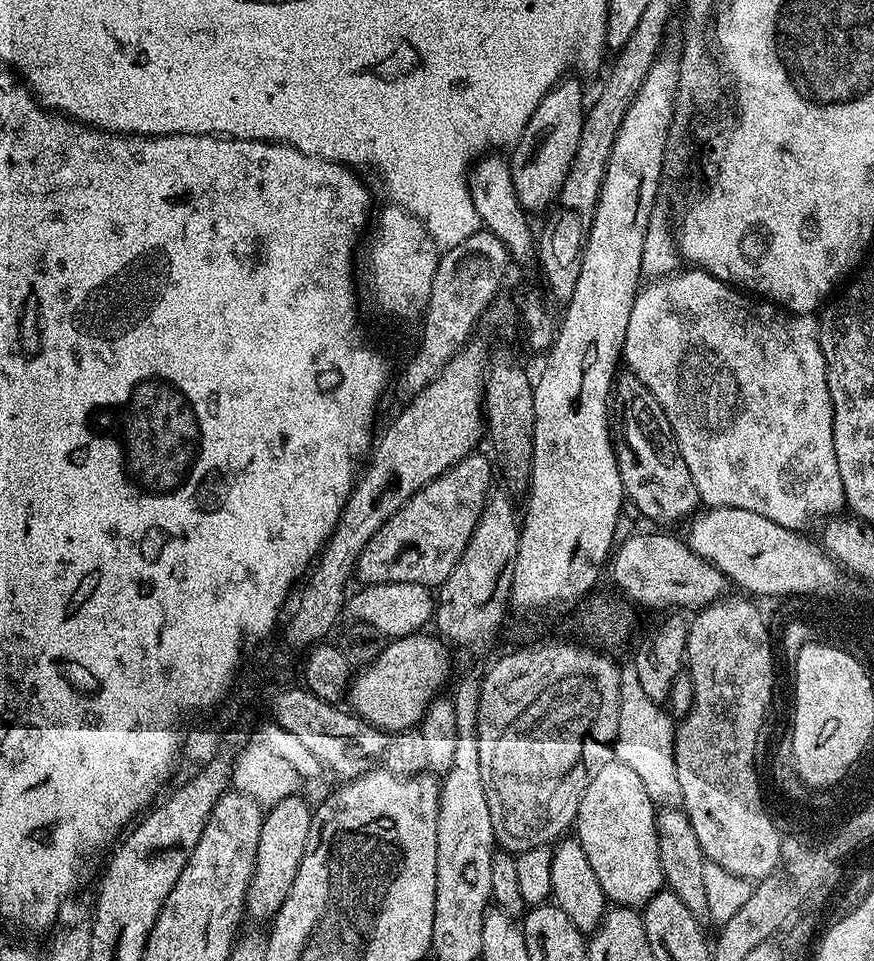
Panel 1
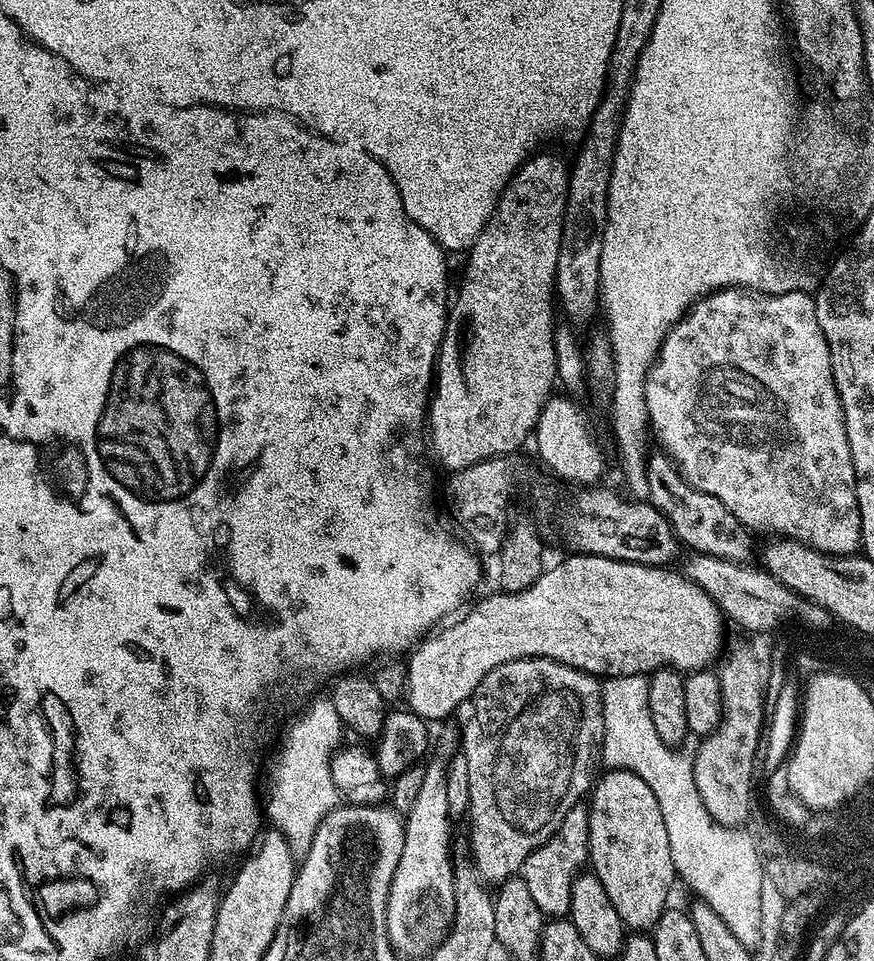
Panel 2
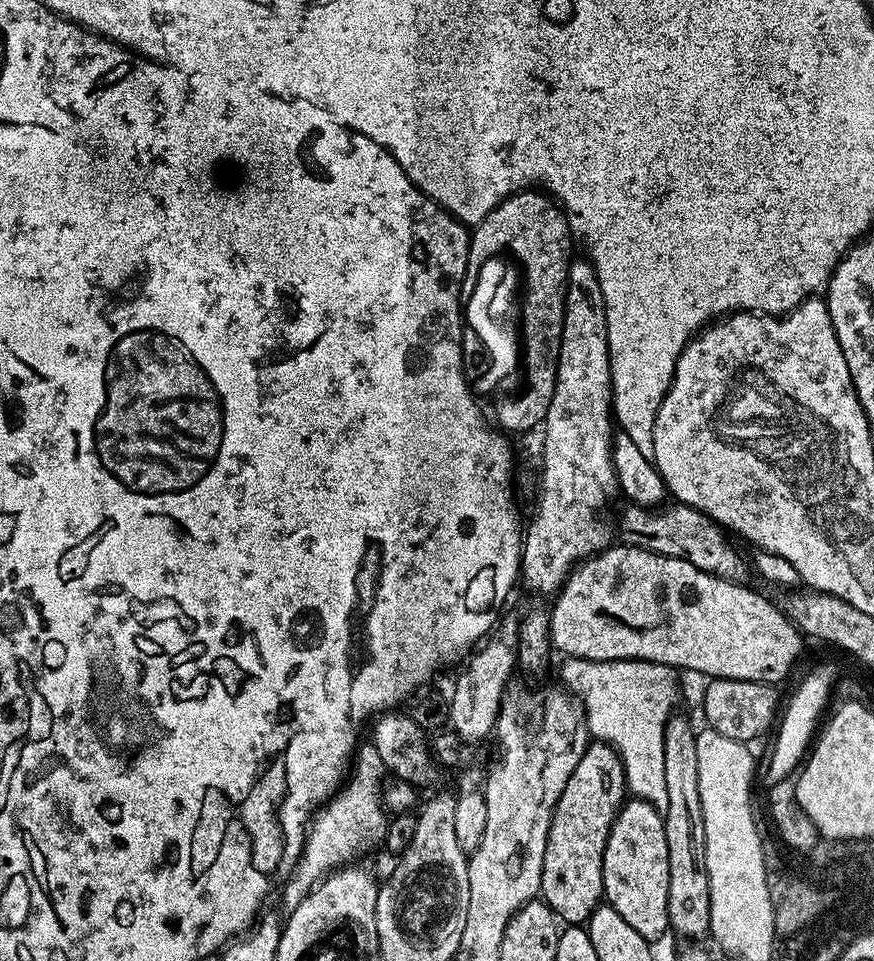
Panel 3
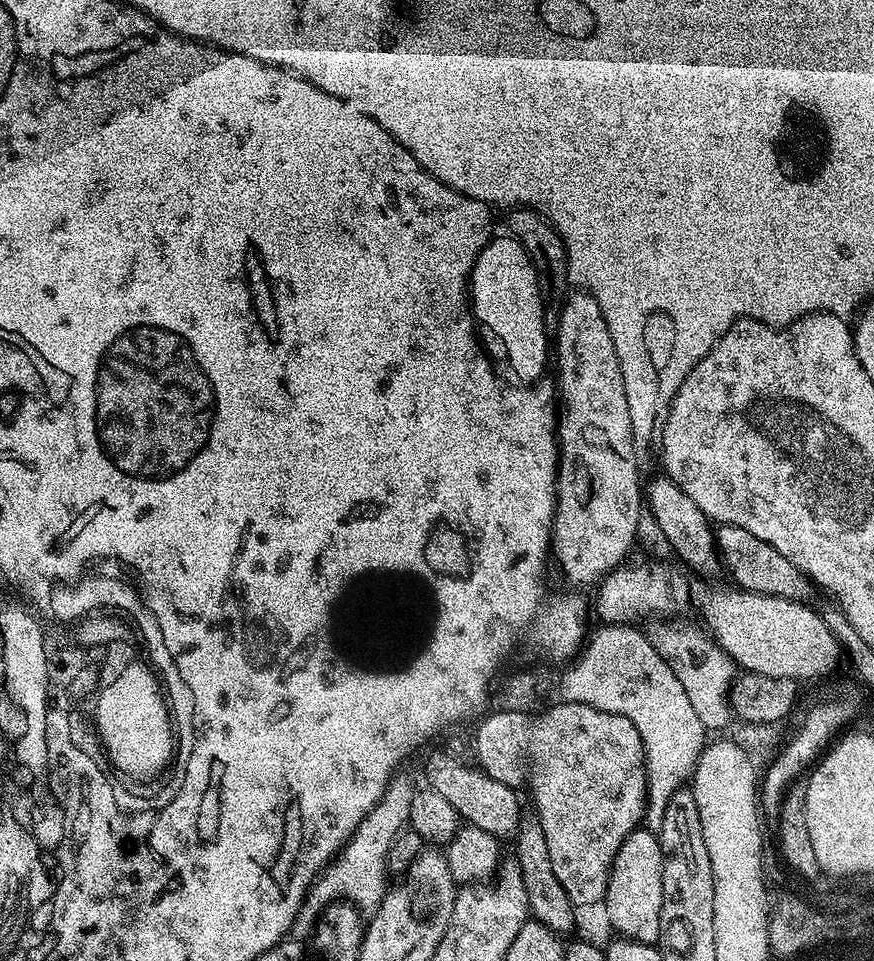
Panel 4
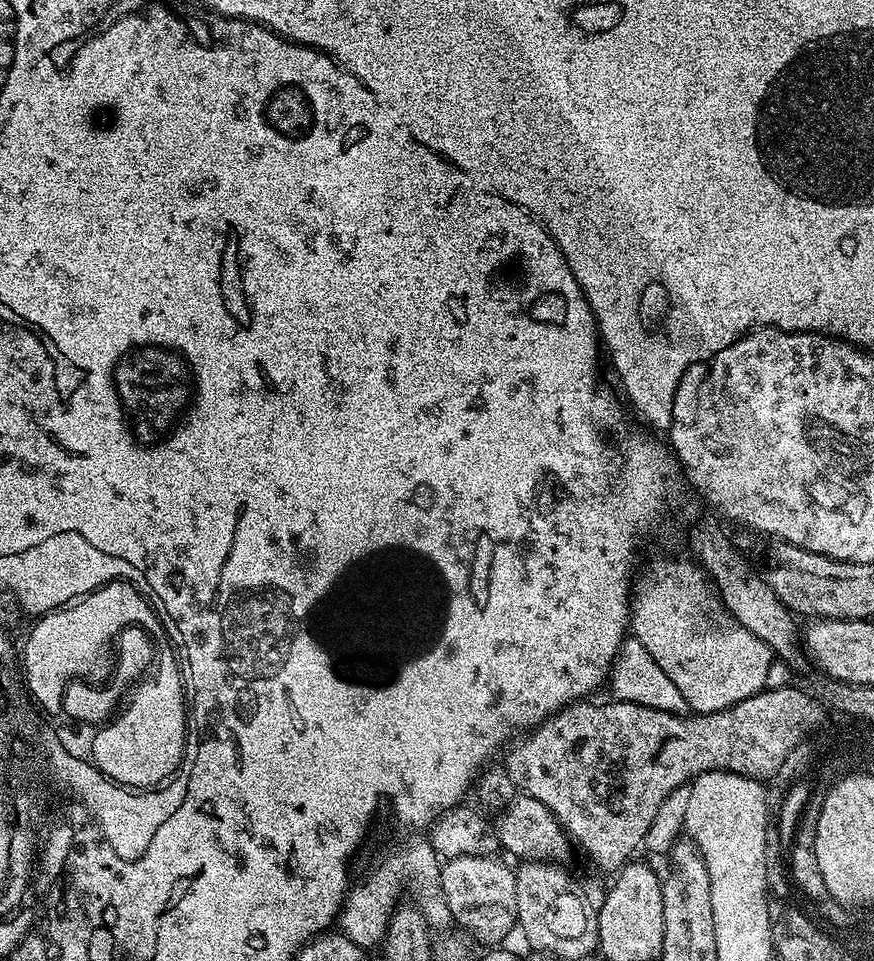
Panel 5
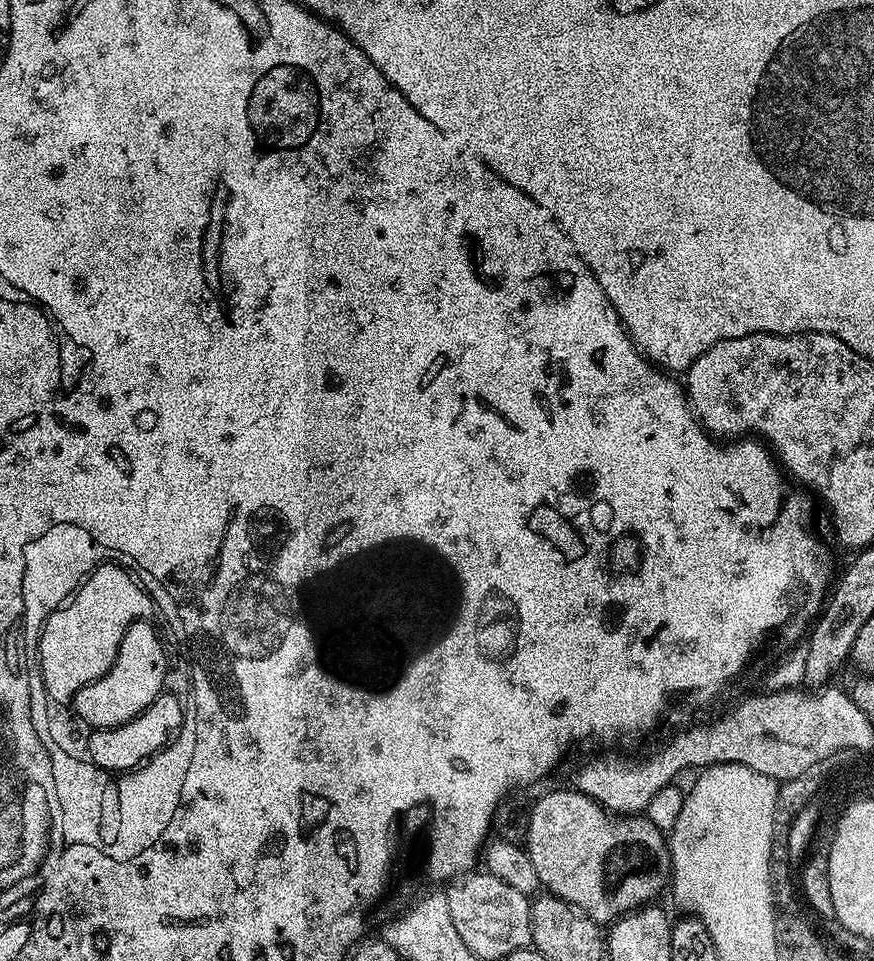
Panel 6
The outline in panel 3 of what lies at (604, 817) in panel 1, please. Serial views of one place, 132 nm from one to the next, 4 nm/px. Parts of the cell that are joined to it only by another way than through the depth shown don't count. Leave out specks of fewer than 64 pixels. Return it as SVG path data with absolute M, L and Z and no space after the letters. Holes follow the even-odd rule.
M625 799L614 818L606 838L602 858L603 899L642 938L657 942L669 935L668 903L670 902L670 850L666 850L666 826L661 812L650 802Z

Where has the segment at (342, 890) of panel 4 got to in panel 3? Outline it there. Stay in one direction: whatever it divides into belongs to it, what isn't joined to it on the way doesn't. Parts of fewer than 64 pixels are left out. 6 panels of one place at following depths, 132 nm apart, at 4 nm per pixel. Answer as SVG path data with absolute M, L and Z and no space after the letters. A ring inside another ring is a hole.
M370 742L361 743L354 753L354 767L340 791L313 815L304 838L300 860L279 889L279 911L285 917L298 910L302 898L309 896L325 876L359 861L356 859L363 852L370 851L375 844L379 845L383 841L390 819L382 795L385 783L386 769L378 750Z

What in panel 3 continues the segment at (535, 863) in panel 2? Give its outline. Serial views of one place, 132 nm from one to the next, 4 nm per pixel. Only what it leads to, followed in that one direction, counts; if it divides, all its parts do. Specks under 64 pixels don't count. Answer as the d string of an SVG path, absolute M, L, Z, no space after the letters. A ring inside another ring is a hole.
M589 743L578 766L574 766L574 774L570 774L566 782L566 790L562 790L554 806L546 838L540 896L565 925L587 925L592 911L601 903L604 895L602 858L606 838L625 799L624 767L619 752L609 744Z

